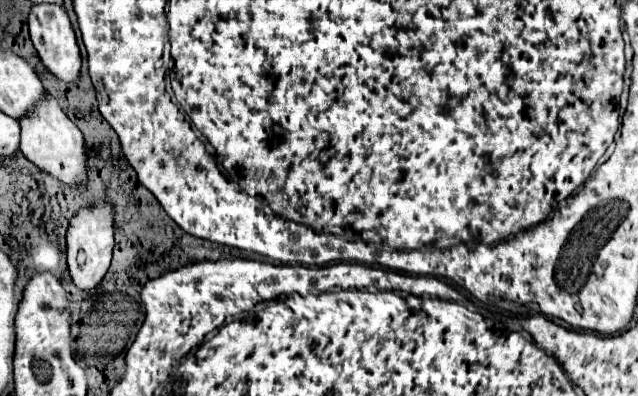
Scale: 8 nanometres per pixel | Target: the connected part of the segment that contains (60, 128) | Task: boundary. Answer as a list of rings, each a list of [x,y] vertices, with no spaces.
[[[48,91],[44,93],[44,103],[40,103],[40,107],[36,107],[36,111],[32,111],[32,115],[20,119],[20,127],[22,127],[20,151],[32,163],[36,163],[42,171],[64,181],[66,185],[78,185],[86,179],[84,137],[82,137],[80,129],[58,107],[58,101]]]

